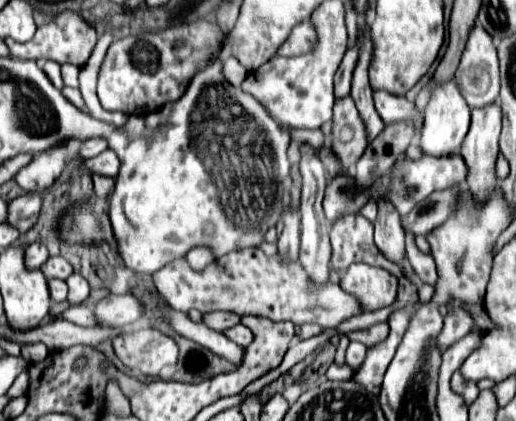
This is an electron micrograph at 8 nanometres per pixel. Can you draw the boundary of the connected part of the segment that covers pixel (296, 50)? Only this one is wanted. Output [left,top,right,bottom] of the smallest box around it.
[278,21,318,57]

